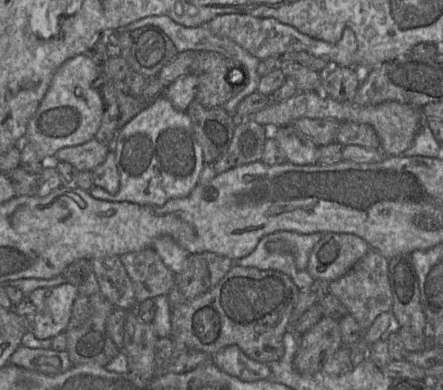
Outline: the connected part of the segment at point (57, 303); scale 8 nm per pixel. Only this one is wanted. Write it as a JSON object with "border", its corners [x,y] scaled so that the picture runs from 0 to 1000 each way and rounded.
{"border":[[[158,726],[126,736],[84,738],[63,756],[81,787],[72,854],[86,869],[120,867],[147,849],[160,815],[163,785],[178,746]]]}

